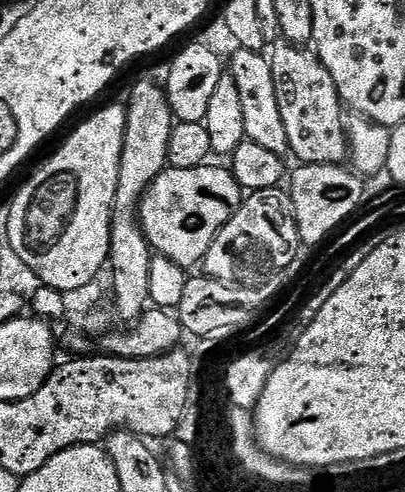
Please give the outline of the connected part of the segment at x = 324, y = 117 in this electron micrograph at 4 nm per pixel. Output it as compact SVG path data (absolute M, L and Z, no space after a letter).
M281 39L273 42L273 44L269 46L268 56L270 58L270 66L272 67L272 79L276 83L276 103L280 106L280 119L284 123L284 135L288 135L290 153L293 154L293 156L298 156L299 158L297 160L304 165L342 165L343 162L350 157L350 145L347 137L347 118L345 116L342 117L344 106L338 97L336 83L332 83L332 75L328 75L328 67L324 67L324 63L320 60L317 52L315 52L313 48L293 45Z

